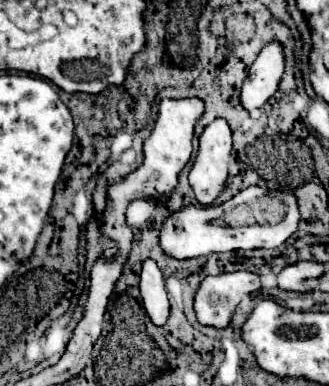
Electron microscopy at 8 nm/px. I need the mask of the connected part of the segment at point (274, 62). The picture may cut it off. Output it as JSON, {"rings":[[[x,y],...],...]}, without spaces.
{"rings":[[[278,40],[268,42],[260,50],[256,62],[248,72],[248,78],[244,80],[242,94],[240,94],[242,106],[246,110],[252,110],[266,104],[266,100],[272,98],[272,94],[278,90],[284,68],[286,68],[284,44]]]}

